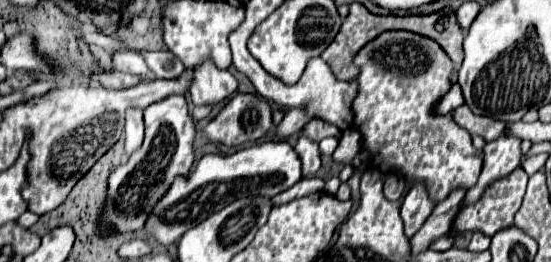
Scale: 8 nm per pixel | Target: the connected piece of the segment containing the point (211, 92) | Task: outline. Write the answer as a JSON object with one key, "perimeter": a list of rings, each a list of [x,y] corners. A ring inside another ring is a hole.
{"perimeter":[[[205,59],[195,67],[195,75],[191,79],[191,99],[195,105],[215,105],[227,99],[237,91],[237,79],[229,71],[217,69],[211,59]]]}

